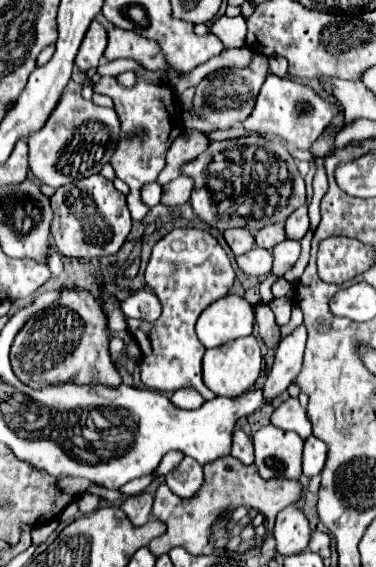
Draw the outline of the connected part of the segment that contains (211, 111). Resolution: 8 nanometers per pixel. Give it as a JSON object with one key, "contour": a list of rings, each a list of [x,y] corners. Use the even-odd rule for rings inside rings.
{"contour":[[[254,54],[256,60],[250,64],[250,68],[244,70],[216,70],[210,76],[206,76],[198,86],[192,100],[192,108],[184,112],[184,128],[210,134],[214,130],[226,130],[240,122],[244,122],[252,110],[256,96],[268,76],[268,58]]]}

